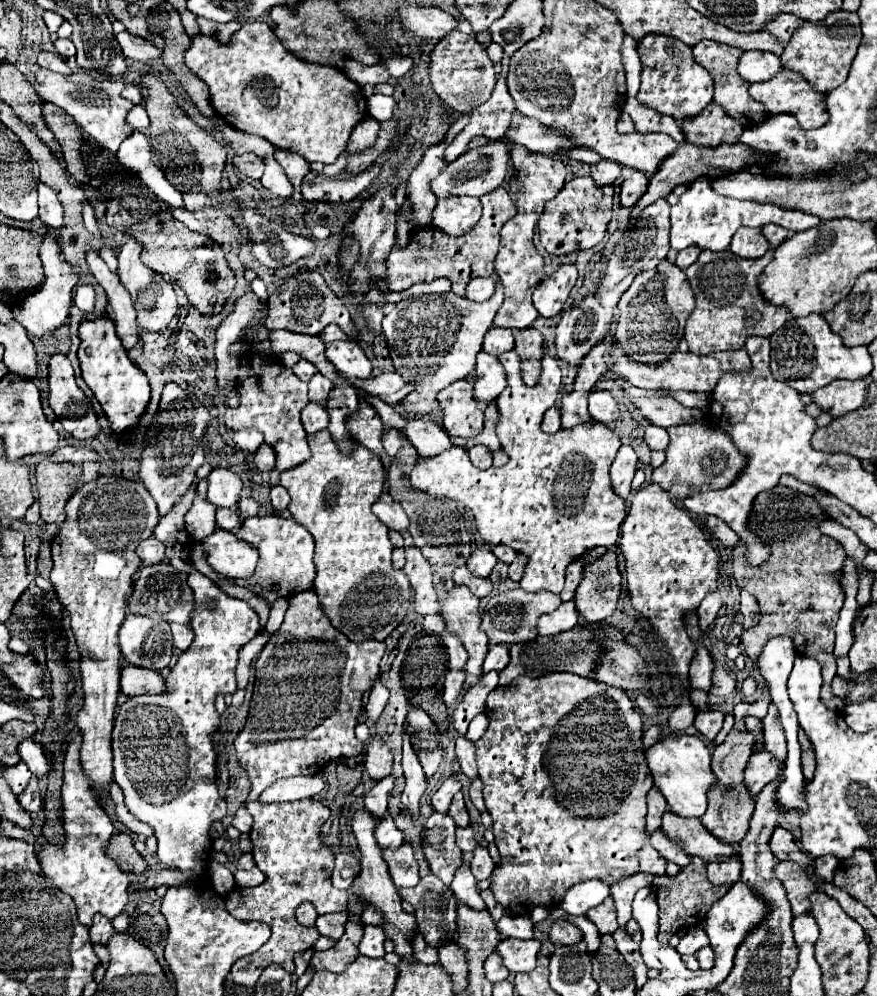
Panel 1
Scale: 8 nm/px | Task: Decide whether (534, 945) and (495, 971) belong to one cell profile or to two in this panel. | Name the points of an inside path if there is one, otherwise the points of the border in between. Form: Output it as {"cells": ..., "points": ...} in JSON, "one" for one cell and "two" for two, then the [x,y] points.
{"cells":"two","points":[[496,951],[498,951],[498,954],[500,955],[500,958],[502,959],[504,966],[511,973]]}

